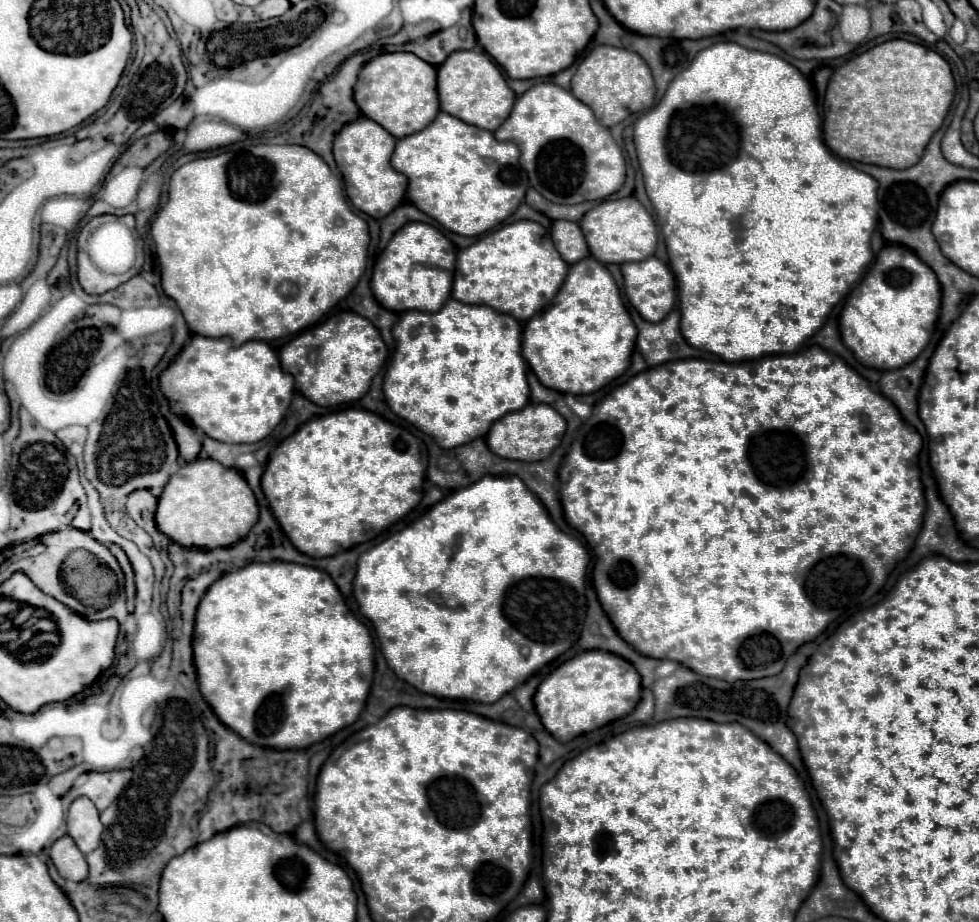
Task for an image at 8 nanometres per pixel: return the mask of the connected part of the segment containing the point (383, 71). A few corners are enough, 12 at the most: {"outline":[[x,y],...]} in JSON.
{"outline":[[383,53],[359,73],[355,103],[393,137],[439,113],[437,69]]}

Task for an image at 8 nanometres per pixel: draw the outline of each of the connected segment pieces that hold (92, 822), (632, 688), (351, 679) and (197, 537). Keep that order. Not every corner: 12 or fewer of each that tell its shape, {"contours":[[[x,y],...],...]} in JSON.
{"contours":[[[87,797],[71,803],[67,829],[81,853],[99,845],[103,825]],[[583,651],[541,681],[533,703],[557,741],[631,713],[641,677]],[[315,567],[205,591],[203,699],[267,749],[351,725],[373,641]],[[185,463],[155,523],[173,543],[217,549],[257,523],[239,471]]]}

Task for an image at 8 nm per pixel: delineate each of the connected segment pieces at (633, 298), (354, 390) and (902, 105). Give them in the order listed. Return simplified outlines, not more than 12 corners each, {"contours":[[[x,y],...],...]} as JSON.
{"contours":[[[649,257],[623,263],[625,295],[645,321],[675,303],[675,277]],[[339,313],[279,353],[315,405],[361,399],[387,357],[369,319]],[[905,39],[831,75],[825,143],[907,169],[943,125],[951,67]]]}

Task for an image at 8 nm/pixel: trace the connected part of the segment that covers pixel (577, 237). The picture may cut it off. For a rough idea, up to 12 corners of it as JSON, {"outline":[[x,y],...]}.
{"outline":[[553,221],[551,235],[565,263],[589,255],[573,221]]}

